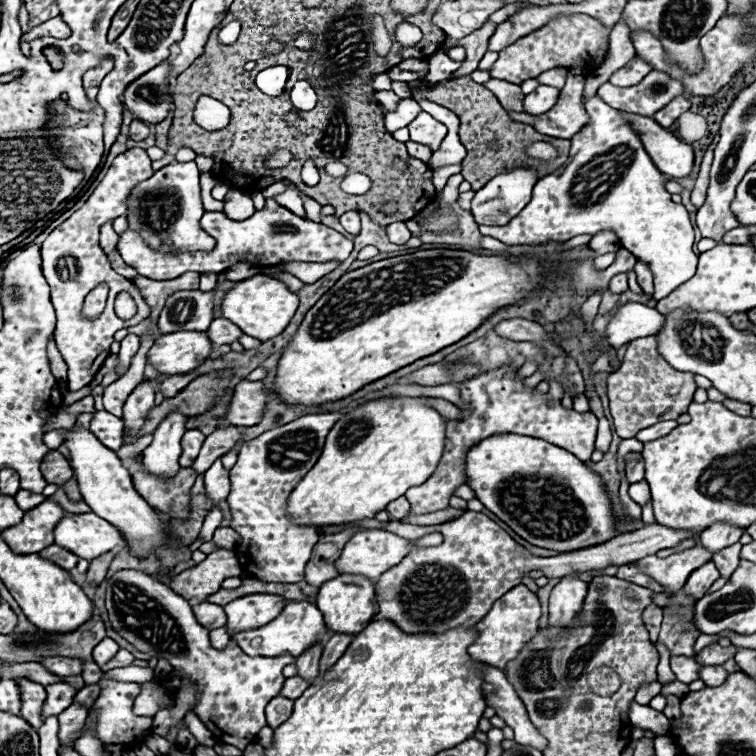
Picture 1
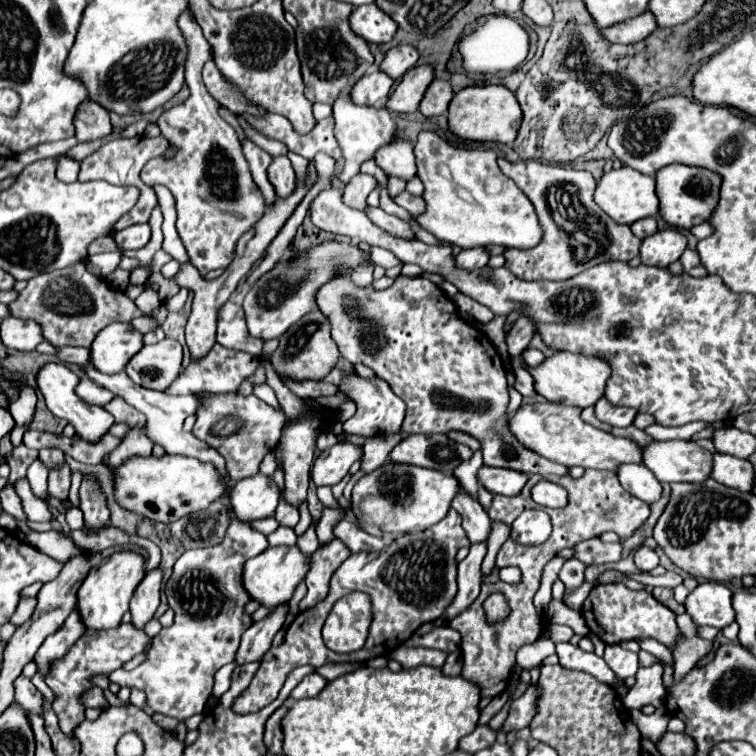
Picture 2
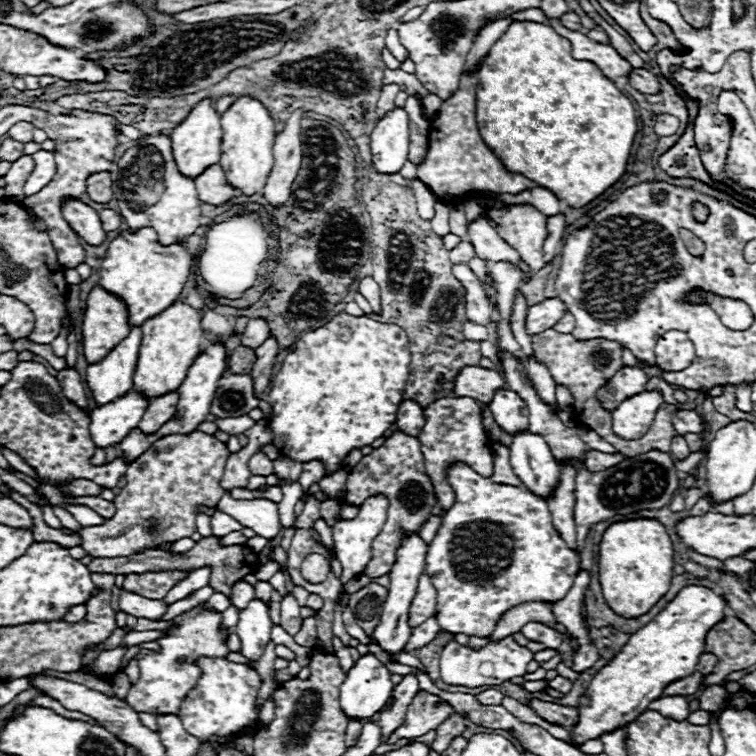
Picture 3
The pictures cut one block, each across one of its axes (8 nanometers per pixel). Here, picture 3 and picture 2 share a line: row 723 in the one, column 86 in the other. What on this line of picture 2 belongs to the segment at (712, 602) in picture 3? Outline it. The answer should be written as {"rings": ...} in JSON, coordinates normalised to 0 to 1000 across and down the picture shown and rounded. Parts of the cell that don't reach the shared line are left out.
{"rings":[[[153,730],[148,735],[135,738],[114,762],[103,780],[103,812],[108,825],[122,833],[143,833],[156,831],[161,825],[161,815],[169,810],[172,791],[190,765],[193,746],[190,738],[180,730]]]}

